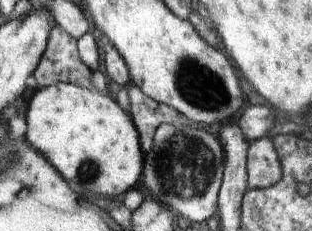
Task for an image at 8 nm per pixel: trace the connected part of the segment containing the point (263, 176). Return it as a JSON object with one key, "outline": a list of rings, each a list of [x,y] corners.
{"outline":[[[267,136],[249,143],[246,157],[247,171],[250,175],[247,190],[268,188],[280,182],[281,166],[273,139]]]}

